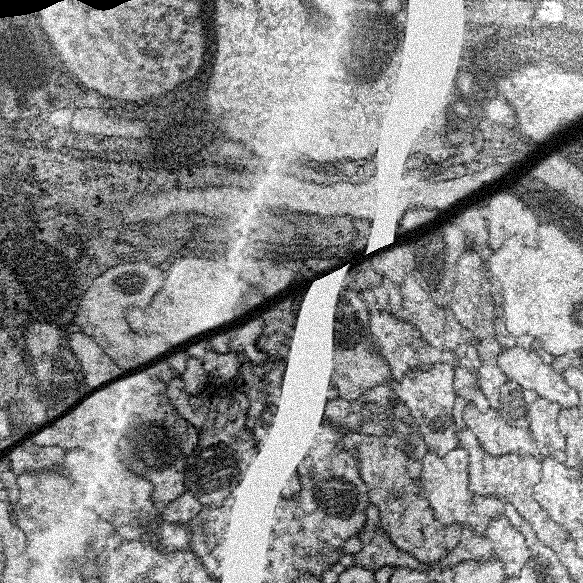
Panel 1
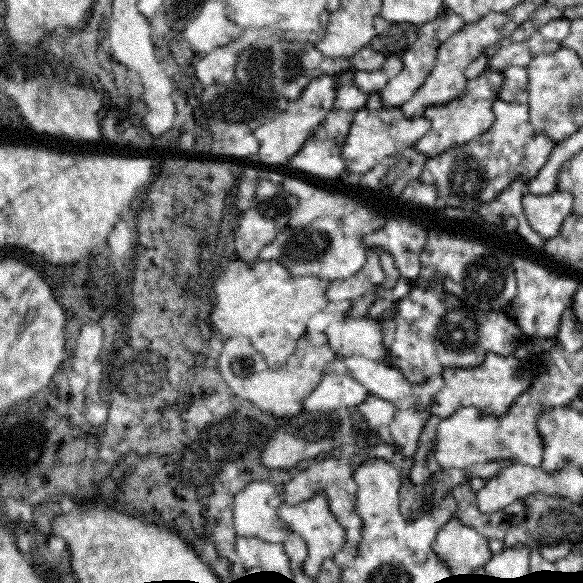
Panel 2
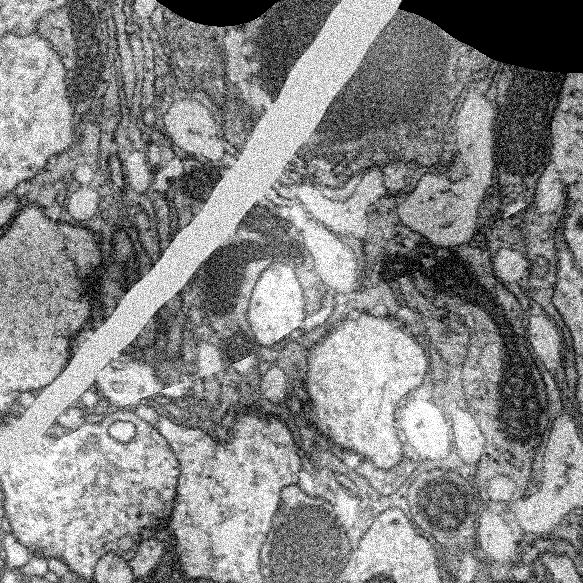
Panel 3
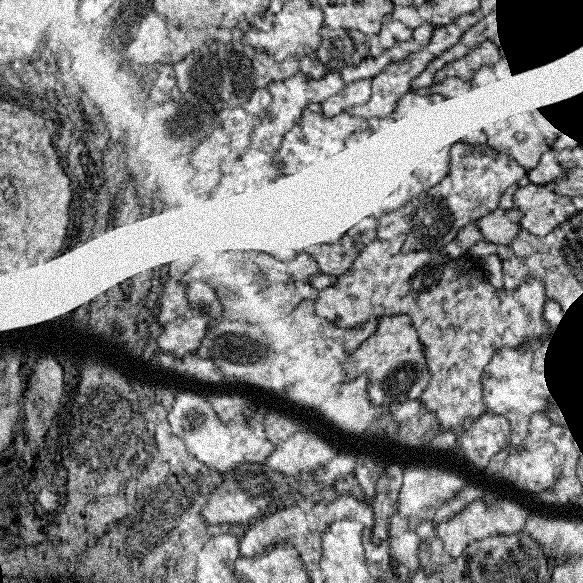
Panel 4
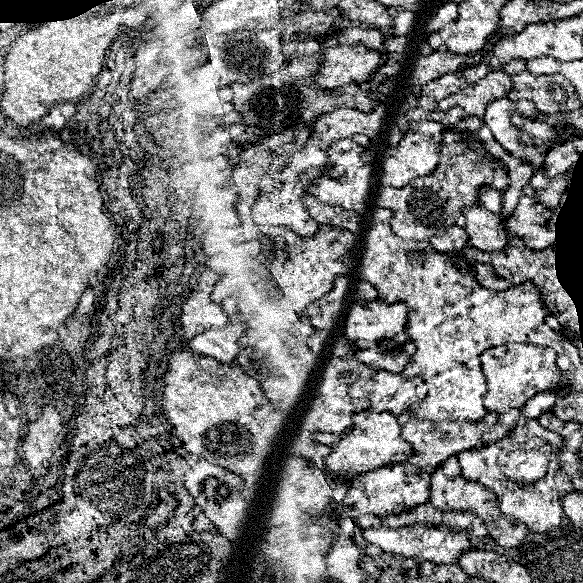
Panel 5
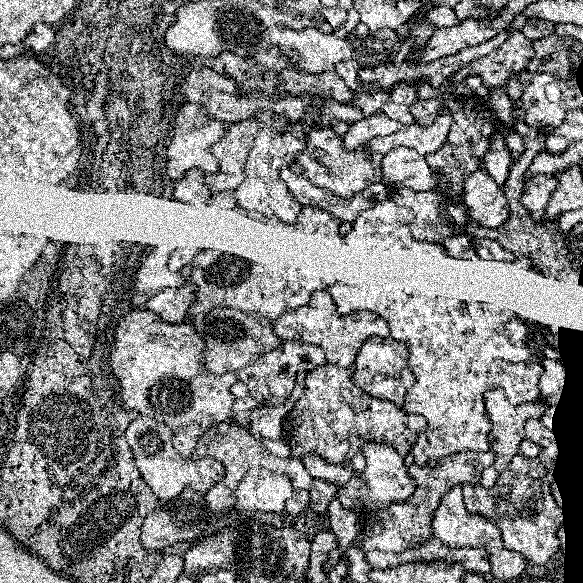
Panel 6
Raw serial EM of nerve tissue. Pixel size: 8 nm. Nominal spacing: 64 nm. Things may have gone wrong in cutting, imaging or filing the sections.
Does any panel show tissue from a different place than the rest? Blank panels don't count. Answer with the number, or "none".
3

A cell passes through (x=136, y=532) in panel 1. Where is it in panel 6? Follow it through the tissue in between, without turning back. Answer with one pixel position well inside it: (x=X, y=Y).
(x=385, y=480)

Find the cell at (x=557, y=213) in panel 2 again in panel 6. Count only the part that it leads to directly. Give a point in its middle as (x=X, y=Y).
(x=486, y=204)

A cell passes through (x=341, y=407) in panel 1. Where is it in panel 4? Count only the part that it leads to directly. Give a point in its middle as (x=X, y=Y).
(x=334, y=260)

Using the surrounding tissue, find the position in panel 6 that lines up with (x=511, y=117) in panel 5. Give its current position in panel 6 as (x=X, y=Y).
(x=528, y=86)

